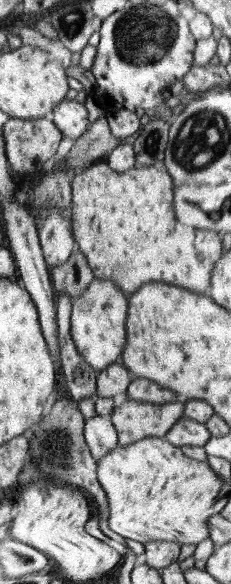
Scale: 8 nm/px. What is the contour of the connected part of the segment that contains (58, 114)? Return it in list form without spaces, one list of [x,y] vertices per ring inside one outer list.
[[[64,99],[53,112],[52,122],[60,129],[63,136],[76,140],[89,127],[88,110],[77,101]]]

